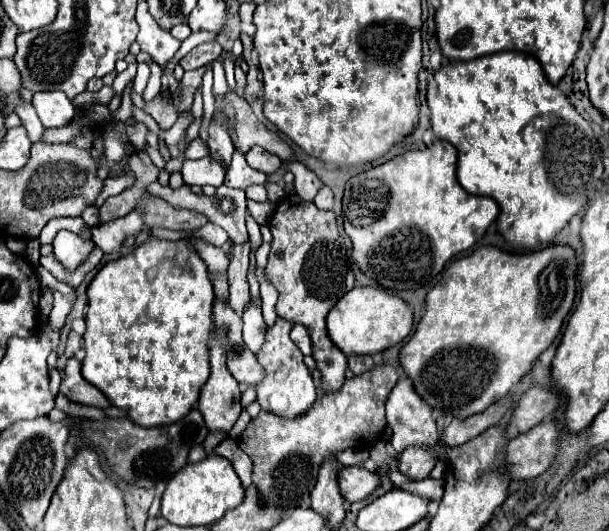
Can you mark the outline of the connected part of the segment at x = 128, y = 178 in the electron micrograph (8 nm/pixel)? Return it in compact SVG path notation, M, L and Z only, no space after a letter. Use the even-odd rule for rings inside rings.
M127 173L127 175L121 175L121 177L107 177L105 185L103 185L103 191L99 193L99 197L95 201L95 207L101 207L109 197L123 193L123 189L131 187L131 183L135 183L133 173Z

